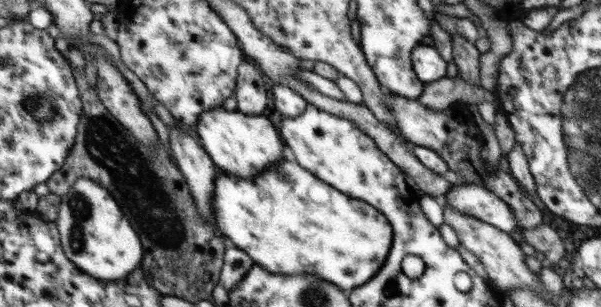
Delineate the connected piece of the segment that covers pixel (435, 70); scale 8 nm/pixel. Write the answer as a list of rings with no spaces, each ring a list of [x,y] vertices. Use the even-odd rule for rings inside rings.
[[[422,44],[412,49],[411,53],[414,72],[424,84],[434,82],[447,73],[447,62],[436,47]]]

